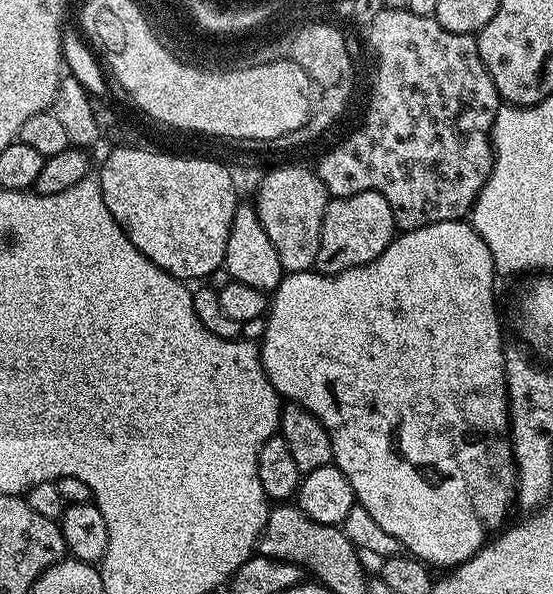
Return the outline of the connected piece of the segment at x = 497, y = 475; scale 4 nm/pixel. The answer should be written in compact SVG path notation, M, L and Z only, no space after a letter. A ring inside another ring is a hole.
M468 221L440 222L439 224L424 226L418 230L406 230L398 233L390 246L378 258L363 264L359 268L351 268L347 272L332 276L318 274L313 270L304 270L298 274L285 274L276 290L272 291L267 317L265 318L265 331L259 343L261 363L278 394L281 395L282 399L288 401L289 398L293 402L301 401L305 405L302 406L304 413L320 420L325 431L331 436L333 462L341 469L343 476L347 476L347 480L353 489L356 505L367 508L371 520L375 520L375 524L379 524L379 528L383 528L383 532L391 532L391 536L395 536L395 540L399 540L402 547L412 557L417 557L420 562L424 562L433 568L436 568L436 566L452 568L463 564L471 556L479 553L481 547L485 545L490 537L489 530L494 529L493 531L496 531L506 525L505 517L508 516L509 509L514 509L517 497L517 465L513 463L513 443L509 440L509 397L505 391L506 347L504 345L501 346L501 322L497 319L497 302L493 299L493 278L495 279L495 271L491 260L491 252L487 248L487 244L483 244L481 237L474 232L472 225Z

